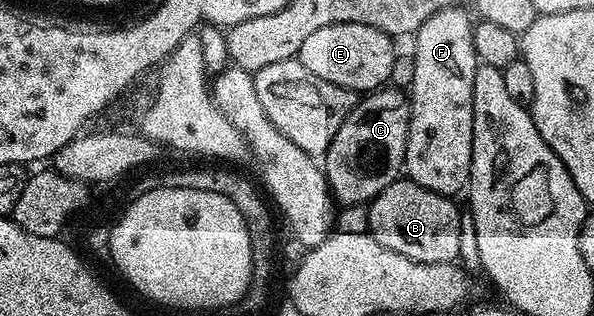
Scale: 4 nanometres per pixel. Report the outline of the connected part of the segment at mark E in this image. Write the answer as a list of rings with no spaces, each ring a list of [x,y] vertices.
[[[336,23],[320,27],[320,31],[308,35],[296,60],[304,63],[312,75],[320,75],[320,79],[328,79],[328,83],[336,83],[345,89],[353,89],[355,94],[365,95],[383,88],[390,81],[392,63],[396,56],[393,44],[395,42],[390,34],[376,27],[360,23]]]

